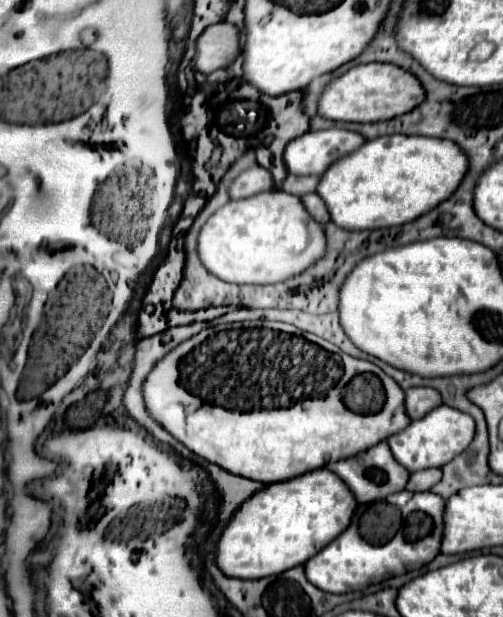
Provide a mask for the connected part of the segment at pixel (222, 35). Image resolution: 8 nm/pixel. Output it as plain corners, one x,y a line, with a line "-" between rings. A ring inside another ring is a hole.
221,21
207,27
197,39
195,67
203,75
209,75
217,69
227,69
239,53
239,29
233,23

